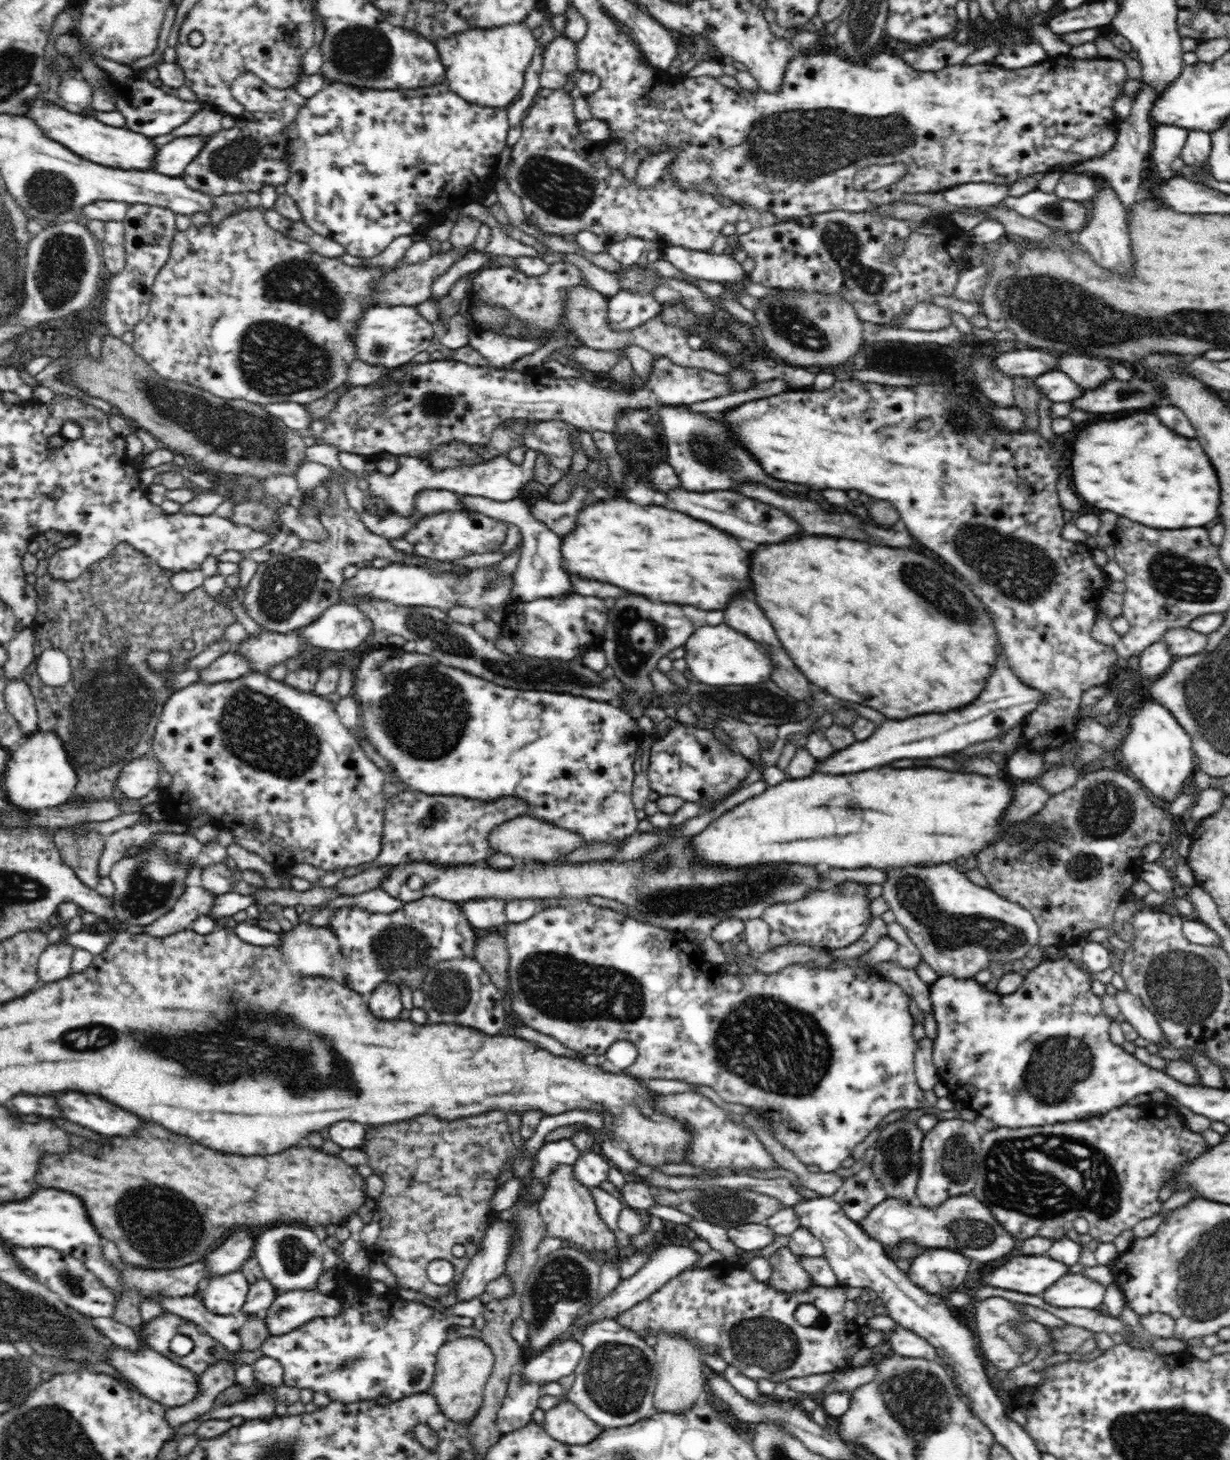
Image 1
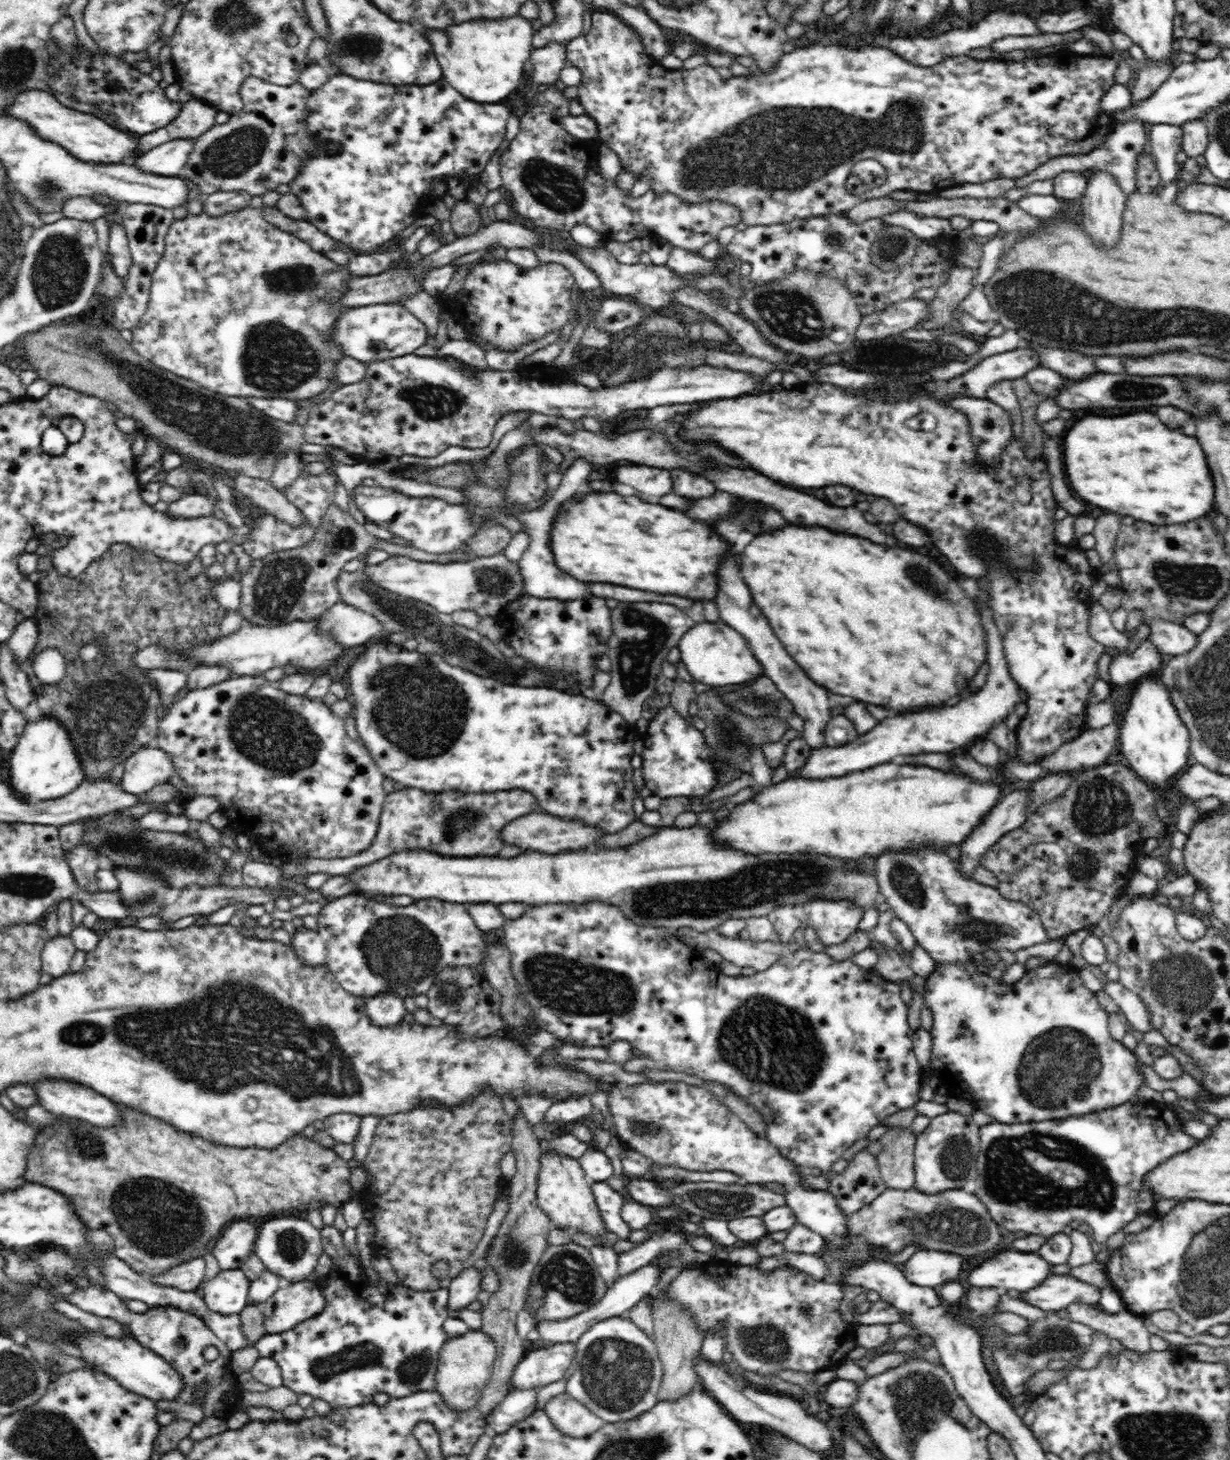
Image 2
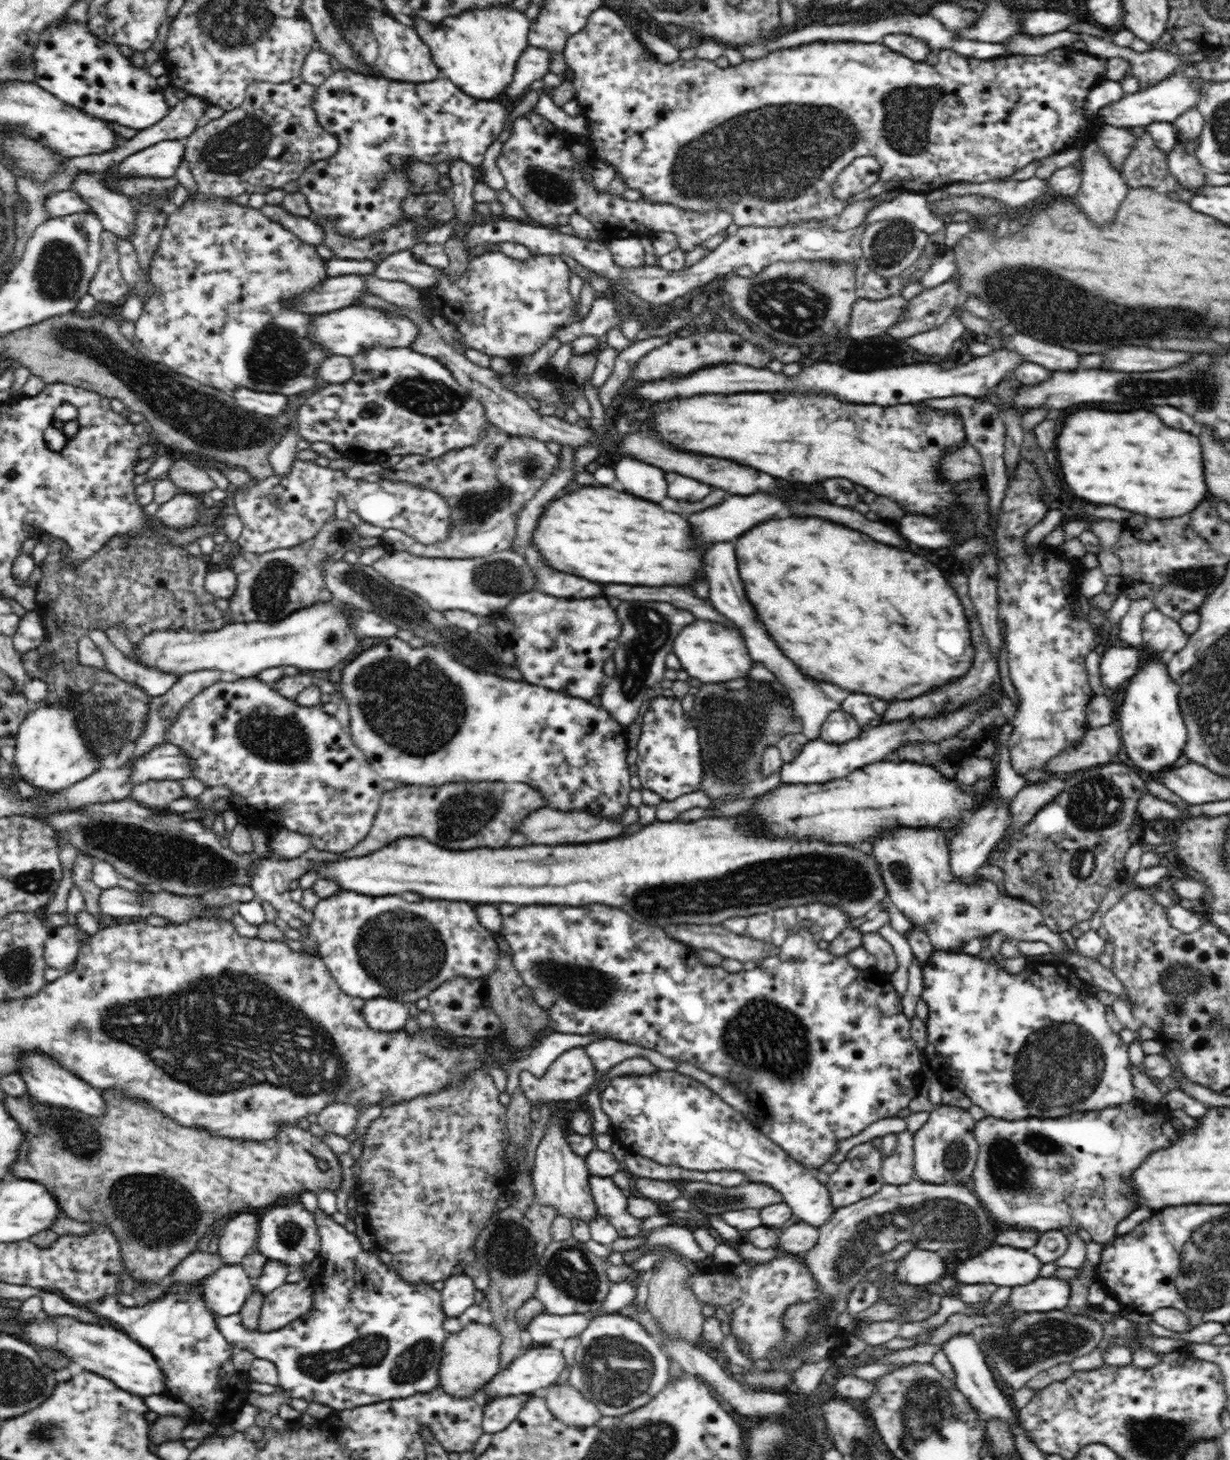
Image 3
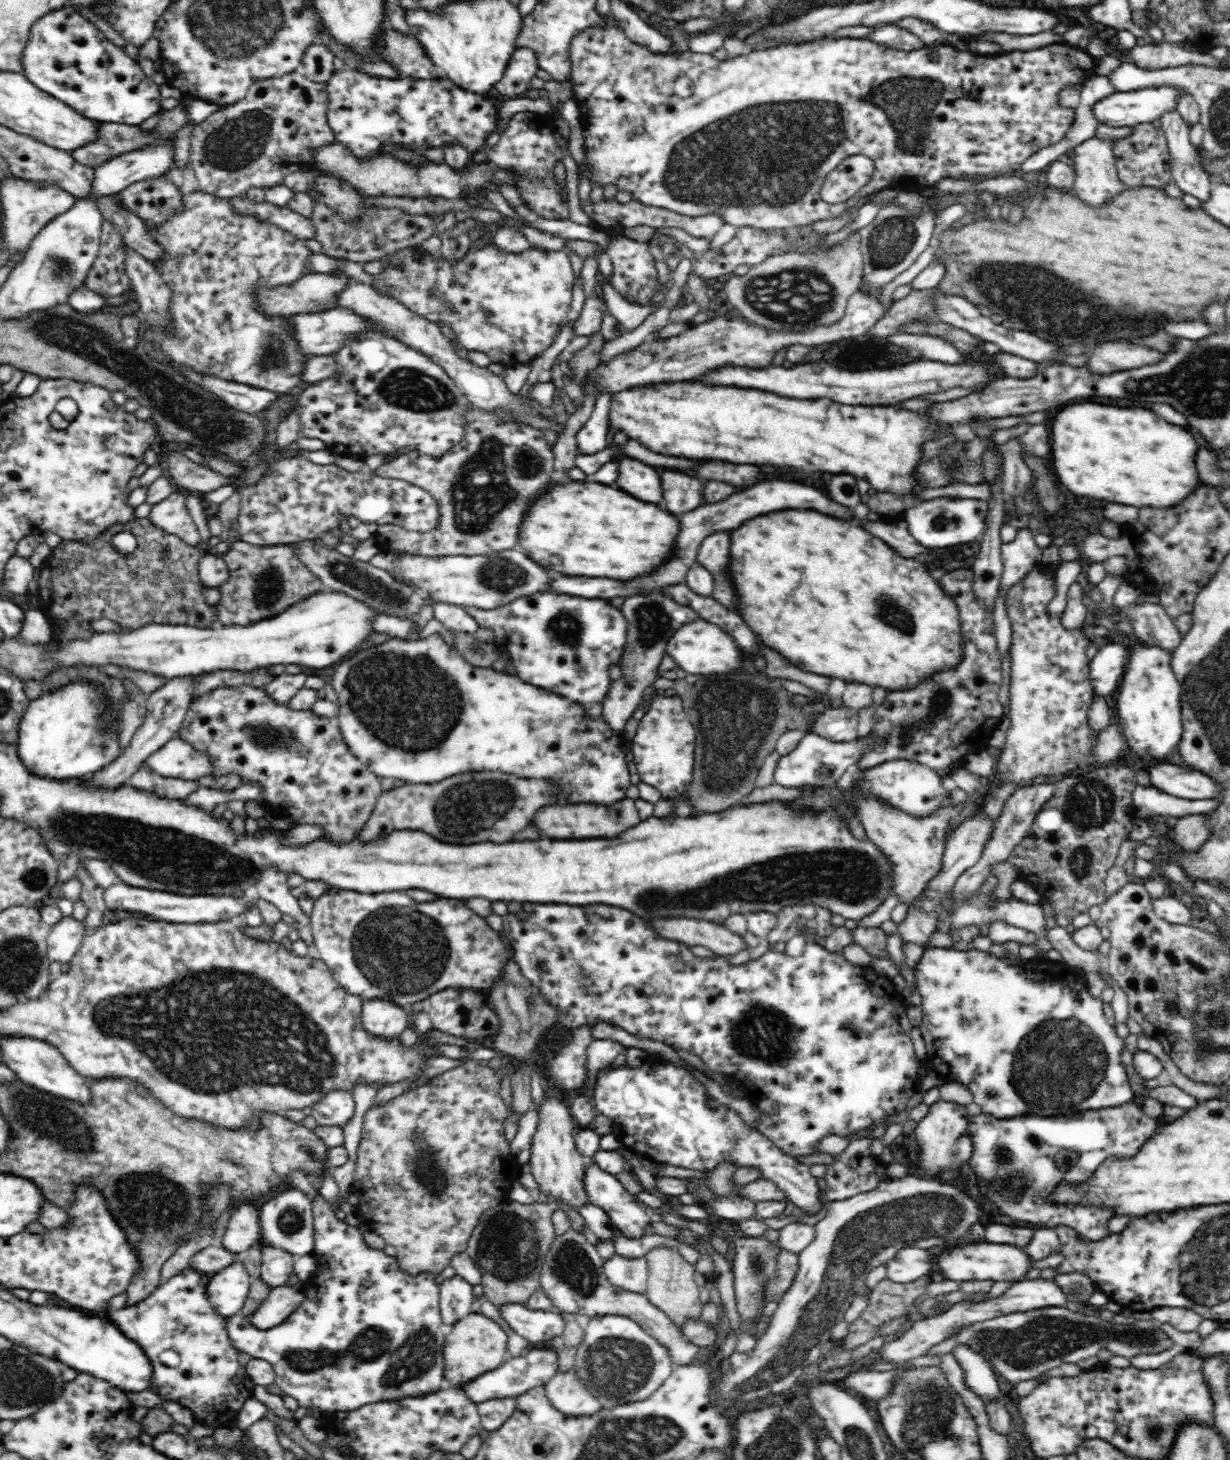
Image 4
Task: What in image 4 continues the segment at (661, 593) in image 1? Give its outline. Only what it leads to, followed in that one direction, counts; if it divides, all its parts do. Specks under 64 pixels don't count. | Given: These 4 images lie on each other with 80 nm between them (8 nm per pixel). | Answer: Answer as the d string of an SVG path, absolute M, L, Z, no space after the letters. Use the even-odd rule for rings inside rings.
M570 482L554 486L536 500L530 516L522 516L518 539L530 558L556 572L634 580L672 558L678 532L678 518L662 512L656 504L646 504L604 484Z

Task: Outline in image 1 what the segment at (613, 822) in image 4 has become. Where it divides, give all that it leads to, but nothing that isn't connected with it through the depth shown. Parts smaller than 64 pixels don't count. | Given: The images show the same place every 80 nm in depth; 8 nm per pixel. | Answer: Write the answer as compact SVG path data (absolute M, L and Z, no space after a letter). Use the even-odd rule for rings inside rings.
M522 815L504 822L500 826L496 826L490 834L488 834L488 842L492 846L494 852L498 854L508 854L514 860L524 860L524 862L550 862L560 858L562 854L568 854L572 850L576 850L578 846L582 846L583 840L579 834L570 832L569 830L562 830L559 826L552 826L552 824L544 824L538 822L537 818L530 818L530 815Z

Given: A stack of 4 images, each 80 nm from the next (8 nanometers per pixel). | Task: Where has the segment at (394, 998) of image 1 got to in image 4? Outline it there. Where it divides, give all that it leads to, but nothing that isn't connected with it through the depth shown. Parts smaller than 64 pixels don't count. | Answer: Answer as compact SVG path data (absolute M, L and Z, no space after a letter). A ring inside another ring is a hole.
M367 999L361 1010L362 1025L374 1037L398 1039L408 1028L408 1007L384 999Z

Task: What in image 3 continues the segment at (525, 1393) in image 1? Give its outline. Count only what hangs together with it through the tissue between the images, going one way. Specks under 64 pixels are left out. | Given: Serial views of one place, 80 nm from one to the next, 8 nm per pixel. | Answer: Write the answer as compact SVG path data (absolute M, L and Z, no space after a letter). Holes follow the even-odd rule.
M523 1394L496 1397L490 1404L483 1404L482 1428L484 1432L494 1434L513 1424L528 1400L530 1400L530 1394Z

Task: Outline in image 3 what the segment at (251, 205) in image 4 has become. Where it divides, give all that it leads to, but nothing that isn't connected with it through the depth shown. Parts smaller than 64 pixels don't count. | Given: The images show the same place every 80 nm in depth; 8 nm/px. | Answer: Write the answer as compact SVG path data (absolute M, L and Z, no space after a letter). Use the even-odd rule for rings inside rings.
M268 205L259 209L266 218L281 224L286 230L292 232L299 240L312 247L324 245L324 229L315 222L313 217L294 216L282 209L282 206Z

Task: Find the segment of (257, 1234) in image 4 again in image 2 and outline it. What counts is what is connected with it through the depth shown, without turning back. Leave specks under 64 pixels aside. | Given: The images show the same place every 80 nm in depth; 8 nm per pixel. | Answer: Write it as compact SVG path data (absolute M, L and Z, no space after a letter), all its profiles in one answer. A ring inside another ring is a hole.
M236 1220L225 1227L213 1246L220 1271L241 1269L246 1258L254 1253L259 1225L256 1221Z

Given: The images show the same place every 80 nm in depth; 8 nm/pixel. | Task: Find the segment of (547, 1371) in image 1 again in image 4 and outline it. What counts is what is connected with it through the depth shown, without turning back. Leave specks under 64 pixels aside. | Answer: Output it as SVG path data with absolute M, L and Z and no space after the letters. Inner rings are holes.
M529 1347L525 1356L509 1356L509 1359L498 1368L480 1374L478 1378L464 1384L460 1389L464 1391L464 1395L468 1395L468 1398L475 1403L483 1403L492 1399L517 1398L527 1390L532 1390L536 1386L545 1387L548 1384L548 1380L558 1372L558 1356L556 1353L557 1351L553 1348L533 1349Z

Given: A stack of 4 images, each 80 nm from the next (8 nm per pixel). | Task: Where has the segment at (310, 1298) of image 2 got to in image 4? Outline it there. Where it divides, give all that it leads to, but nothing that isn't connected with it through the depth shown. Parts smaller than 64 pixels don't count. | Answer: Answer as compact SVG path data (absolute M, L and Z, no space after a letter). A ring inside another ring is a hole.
M302 1282L297 1286L275 1287L248 1320L262 1330L278 1326L298 1308L304 1299L304 1293L300 1290L302 1290Z

